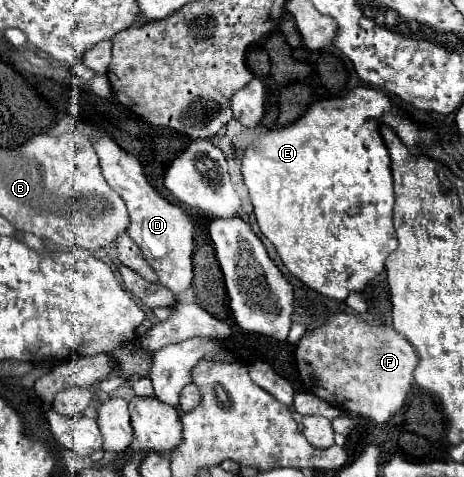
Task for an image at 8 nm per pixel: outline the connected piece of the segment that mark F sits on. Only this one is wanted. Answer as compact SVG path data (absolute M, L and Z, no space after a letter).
M335 314L325 326L315 328L301 338L295 350L295 360L301 380L313 390L315 396L337 408L343 408L347 414L359 414L363 418L371 418L377 424L385 424L403 406L403 400L413 386L411 370L415 370L417 354L413 346L393 328L371 326L353 314Z

